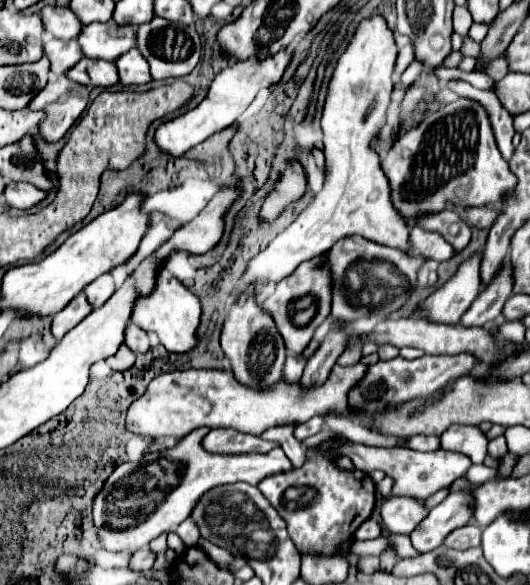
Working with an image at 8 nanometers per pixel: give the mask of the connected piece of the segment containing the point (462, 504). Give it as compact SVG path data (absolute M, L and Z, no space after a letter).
M474 486L470 488L470 492L450 492L448 498L432 508L430 514L420 522L420 526L416 526L410 538L412 546L418 552L430 552L438 548L452 530L458 530L472 522L472 490Z

